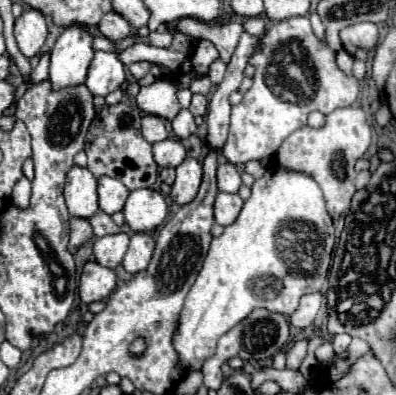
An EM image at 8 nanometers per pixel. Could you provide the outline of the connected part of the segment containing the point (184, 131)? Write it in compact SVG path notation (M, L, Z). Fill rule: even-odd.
M181 110L175 120L171 122L172 130L175 132L177 138L189 138L191 134L195 134L197 126L195 126L195 120L193 120L193 114L189 110Z

